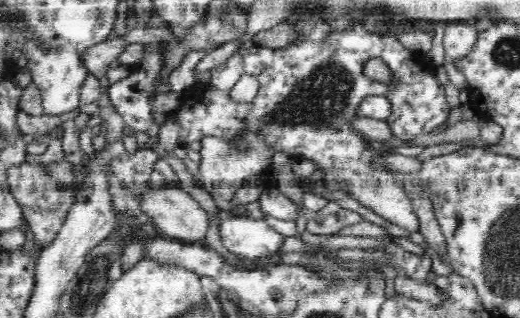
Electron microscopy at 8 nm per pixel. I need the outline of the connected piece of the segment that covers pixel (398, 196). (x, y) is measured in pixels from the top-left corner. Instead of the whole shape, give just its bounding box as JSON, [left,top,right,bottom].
[175,16,449,231]

